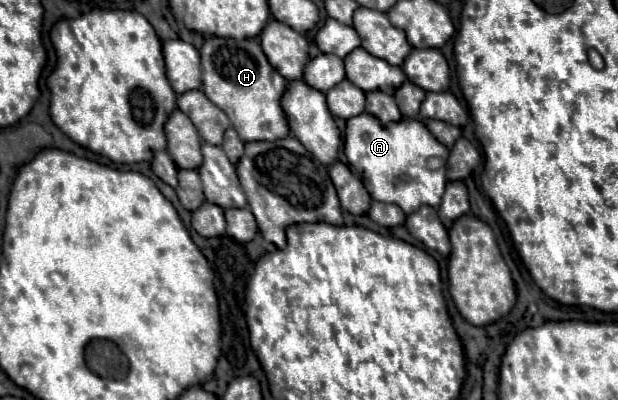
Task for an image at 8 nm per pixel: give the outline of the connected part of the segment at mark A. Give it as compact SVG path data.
M370 112L352 116L346 120L344 154L374 200L398 204L406 214L422 204L440 206L450 150L432 136L422 120L400 118L398 122L382 122Z

